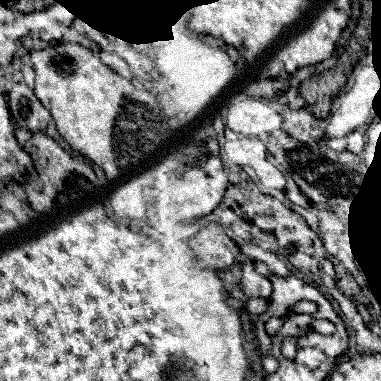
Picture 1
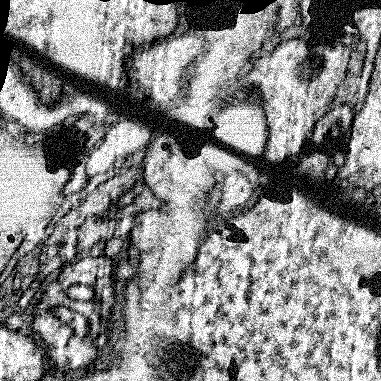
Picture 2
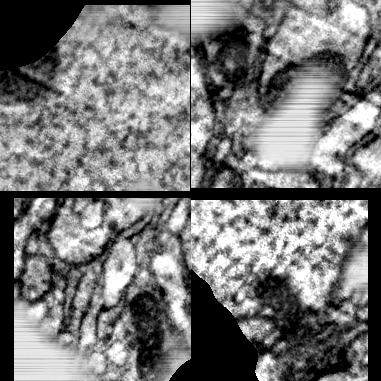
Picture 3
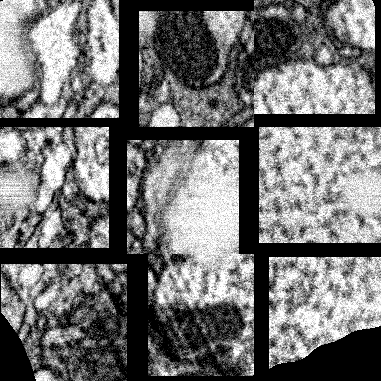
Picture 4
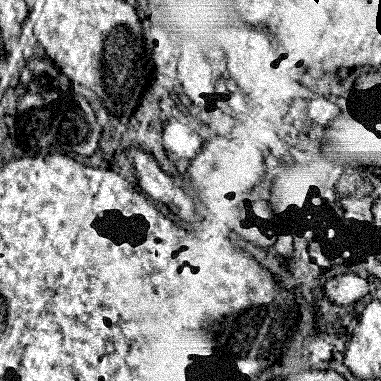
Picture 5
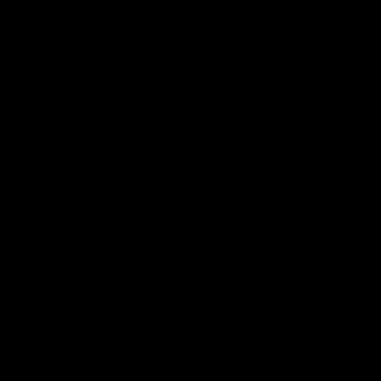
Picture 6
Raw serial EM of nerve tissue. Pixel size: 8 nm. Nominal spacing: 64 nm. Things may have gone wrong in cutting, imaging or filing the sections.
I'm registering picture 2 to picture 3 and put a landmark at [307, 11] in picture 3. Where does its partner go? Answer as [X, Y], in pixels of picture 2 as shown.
[311, 95]

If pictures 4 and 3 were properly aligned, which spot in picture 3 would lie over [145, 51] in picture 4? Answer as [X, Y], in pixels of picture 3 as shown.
[338, 111]

